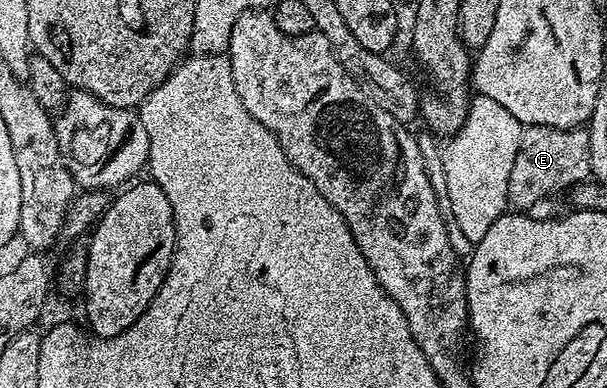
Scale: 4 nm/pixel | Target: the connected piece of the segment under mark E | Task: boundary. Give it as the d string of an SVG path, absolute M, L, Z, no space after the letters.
M524 126L518 156L514 156L514 168L510 168L508 201L517 211L528 212L533 209L531 206L538 205L547 194L552 194L555 190L567 191L576 182L587 182L591 178L590 140L587 129L563 130L553 126Z

